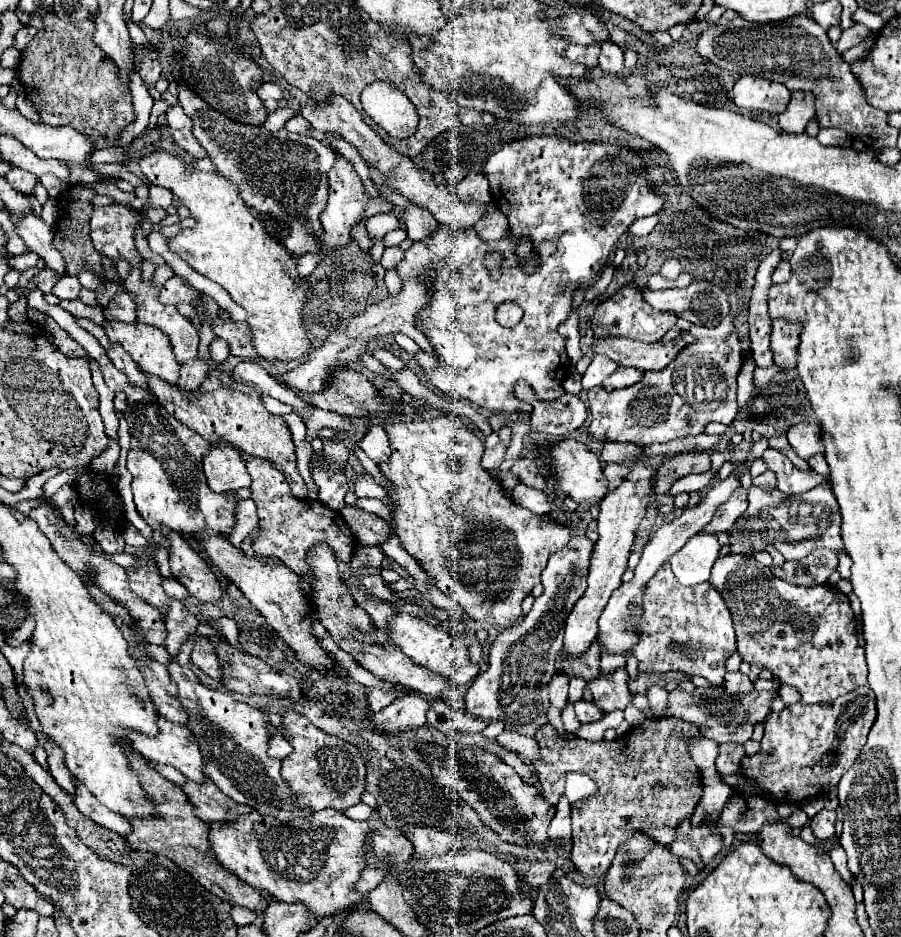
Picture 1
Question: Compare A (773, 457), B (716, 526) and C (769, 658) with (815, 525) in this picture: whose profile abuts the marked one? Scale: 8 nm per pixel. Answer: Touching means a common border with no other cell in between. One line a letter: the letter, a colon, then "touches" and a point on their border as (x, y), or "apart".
A: touches (801, 492)
B: touches (734, 522)
C: touches (741, 553)

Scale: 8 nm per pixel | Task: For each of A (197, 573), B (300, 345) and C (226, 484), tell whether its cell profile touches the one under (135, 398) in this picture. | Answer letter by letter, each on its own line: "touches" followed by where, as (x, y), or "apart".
A: touches (176, 531)
B: apart
C: touches (204, 473)

